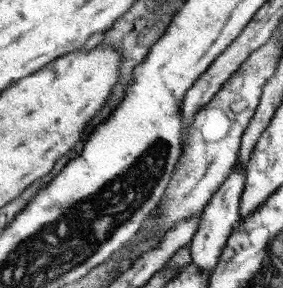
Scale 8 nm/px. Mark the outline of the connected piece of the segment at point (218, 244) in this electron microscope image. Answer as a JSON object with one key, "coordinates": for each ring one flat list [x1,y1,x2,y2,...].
{"coordinates":[[240,168,233,169,229,179,225,180,225,183,222,184,222,187,213,195,210,203,206,206,198,231,190,244,193,263,198,264,202,269,214,271,232,232,235,230,235,226,240,223,242,217,241,197,246,182,245,173]]}

